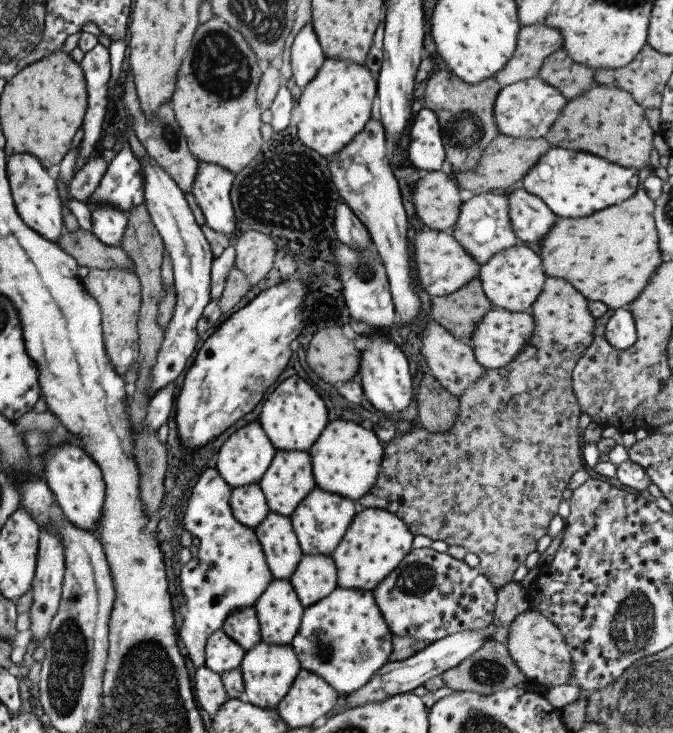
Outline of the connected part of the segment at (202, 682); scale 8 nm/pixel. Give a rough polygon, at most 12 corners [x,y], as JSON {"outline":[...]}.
{"outline":[[219,673],[193,674],[195,702],[213,716],[228,696]]}

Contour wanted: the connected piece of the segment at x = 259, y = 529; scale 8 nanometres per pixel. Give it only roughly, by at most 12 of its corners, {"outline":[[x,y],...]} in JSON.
{"outline":[[269,511],[253,529],[272,578],[302,555],[290,517]]}

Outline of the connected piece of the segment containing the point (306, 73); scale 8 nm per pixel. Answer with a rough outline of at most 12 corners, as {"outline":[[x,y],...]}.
{"outline":[[312,25],[289,46],[292,80],[302,89],[325,60]]}

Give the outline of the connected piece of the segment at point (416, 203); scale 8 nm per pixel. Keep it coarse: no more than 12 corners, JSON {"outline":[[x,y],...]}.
{"outline":[[423,172],[413,208],[425,228],[451,231],[464,198],[443,172]]}

